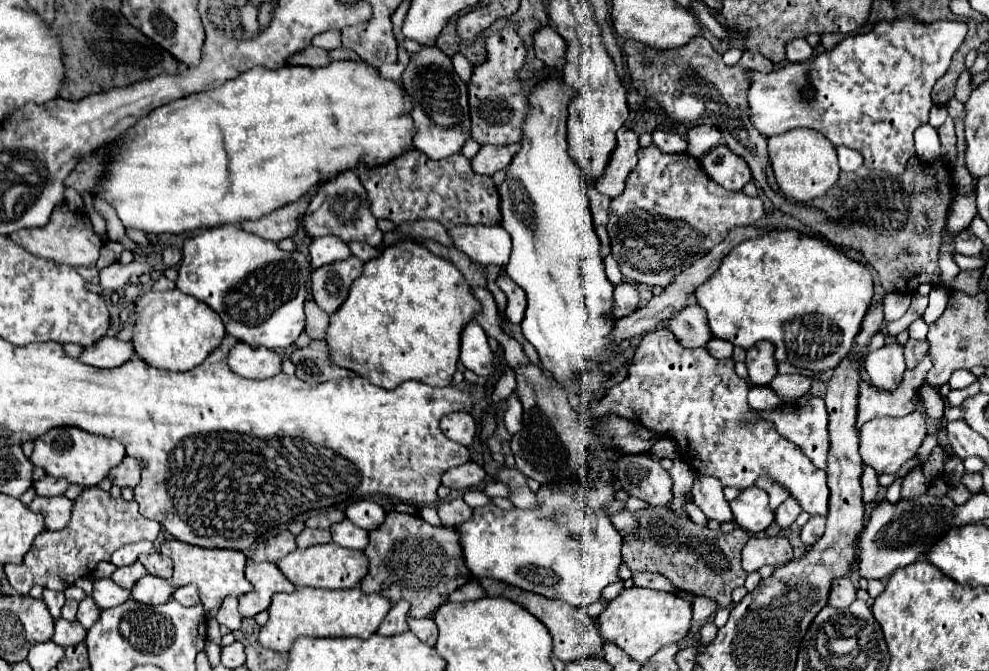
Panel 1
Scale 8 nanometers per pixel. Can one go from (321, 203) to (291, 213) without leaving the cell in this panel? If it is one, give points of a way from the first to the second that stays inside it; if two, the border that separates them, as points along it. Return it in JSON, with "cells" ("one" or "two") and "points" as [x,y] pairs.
{"cells":"two","points":[[302,227],[302,218],[304,217],[304,214],[306,213],[306,210],[308,209],[308,206],[310,205],[312,198],[315,196],[315,190]]}

